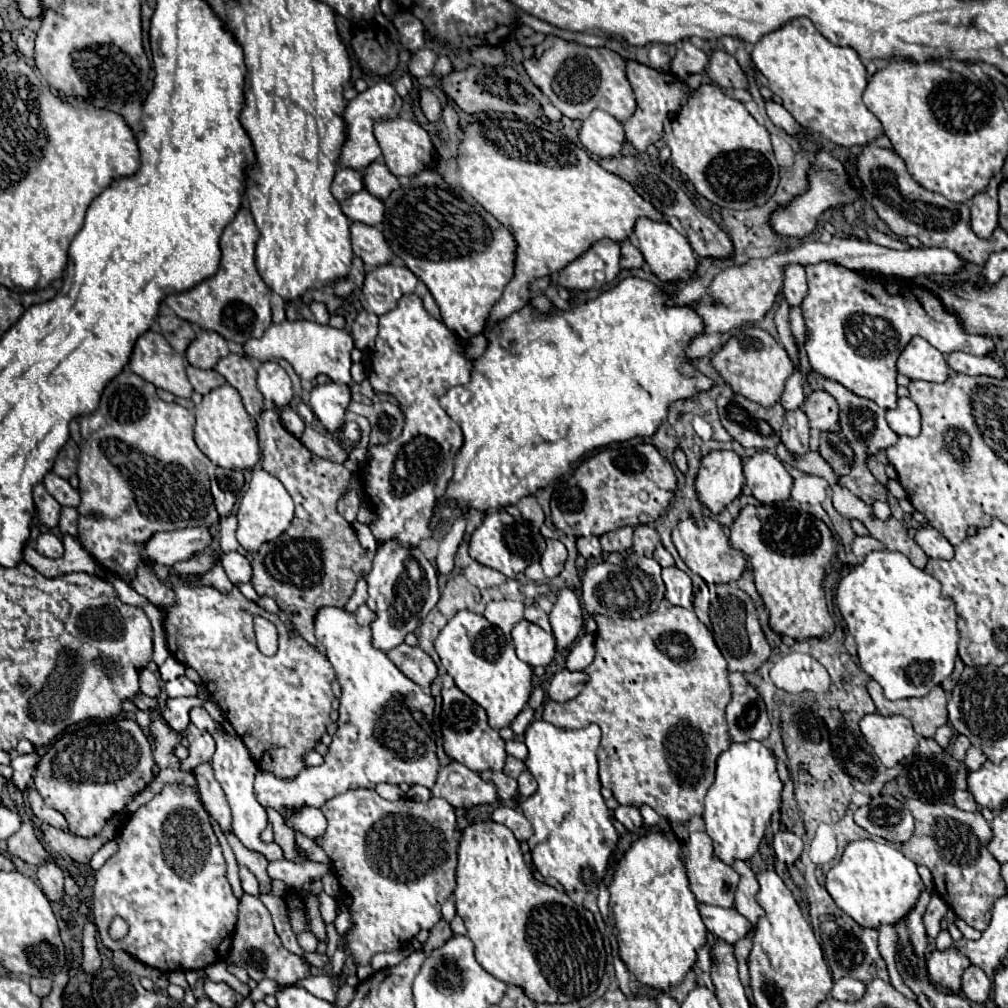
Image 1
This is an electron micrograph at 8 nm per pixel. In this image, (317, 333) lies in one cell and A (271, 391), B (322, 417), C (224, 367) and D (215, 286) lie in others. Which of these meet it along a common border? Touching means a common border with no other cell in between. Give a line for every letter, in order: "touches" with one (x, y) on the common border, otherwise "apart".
A: touches (268, 359)
B: touches (338, 382)
C: touches (245, 356)
D: touches (257, 337)

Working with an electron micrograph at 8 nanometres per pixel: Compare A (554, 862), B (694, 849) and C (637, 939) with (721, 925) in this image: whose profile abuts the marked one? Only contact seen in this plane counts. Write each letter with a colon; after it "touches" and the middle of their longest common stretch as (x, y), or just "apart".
A: apart
B: touches (715, 905)
C: touches (701, 918)

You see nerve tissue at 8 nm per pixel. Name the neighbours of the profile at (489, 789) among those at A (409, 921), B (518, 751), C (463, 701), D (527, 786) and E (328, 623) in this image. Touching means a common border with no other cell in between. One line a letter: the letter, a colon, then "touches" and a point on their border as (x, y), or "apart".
A: touches (445, 800)
B: apart
C: touches (465, 765)
D: apart
E: touches (437, 777)

